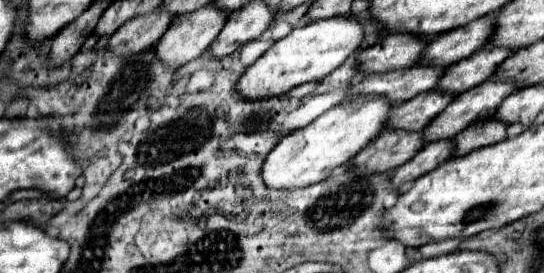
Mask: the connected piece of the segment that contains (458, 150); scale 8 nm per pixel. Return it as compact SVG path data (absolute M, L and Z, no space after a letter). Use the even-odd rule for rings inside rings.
M486 119L486 121L478 121L476 125L470 125L468 129L460 131L454 137L454 143L456 143L454 145L454 157L462 157L474 149L504 141L506 127L508 127L506 123L500 123L494 119Z

